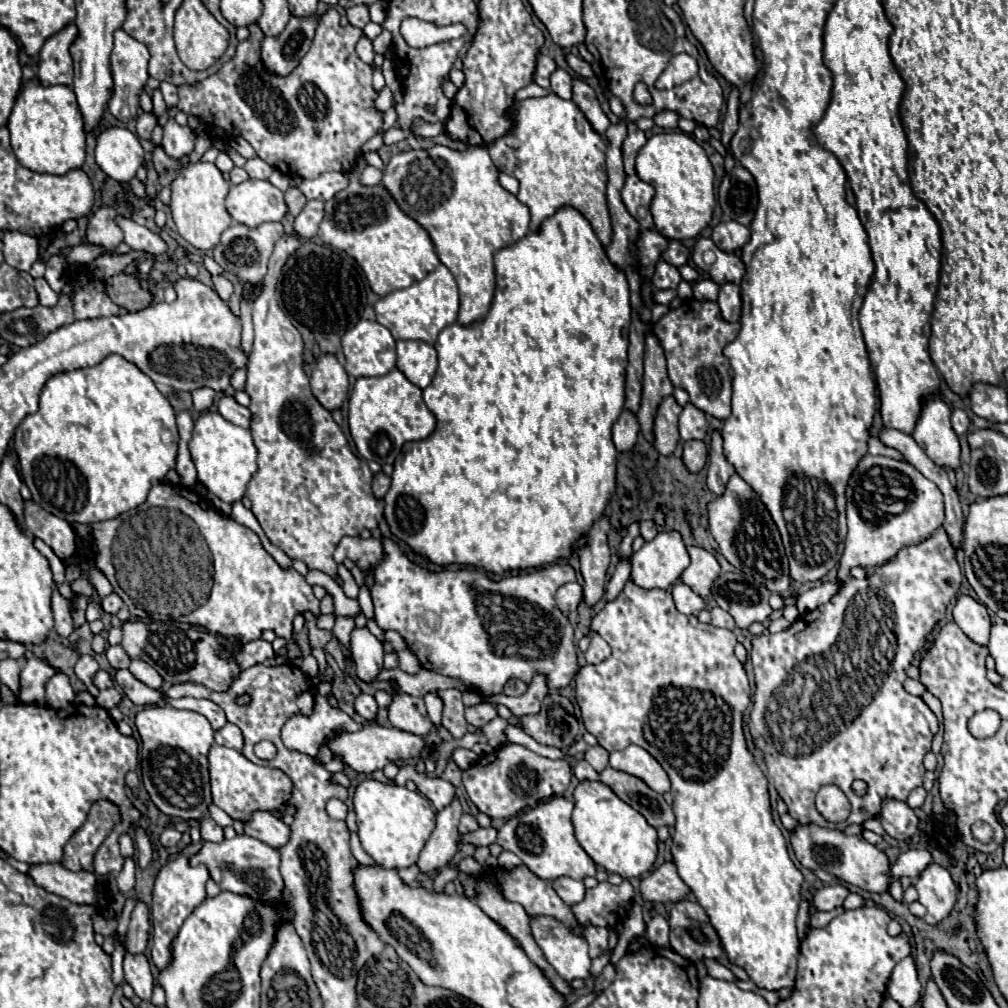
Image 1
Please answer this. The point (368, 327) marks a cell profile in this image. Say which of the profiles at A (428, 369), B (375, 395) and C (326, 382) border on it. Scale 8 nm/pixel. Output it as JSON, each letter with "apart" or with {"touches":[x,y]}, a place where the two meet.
{"A":{"touches":[395,353]},"B":{"touches":[376,376]},"C":{"touches":[345,368]}}

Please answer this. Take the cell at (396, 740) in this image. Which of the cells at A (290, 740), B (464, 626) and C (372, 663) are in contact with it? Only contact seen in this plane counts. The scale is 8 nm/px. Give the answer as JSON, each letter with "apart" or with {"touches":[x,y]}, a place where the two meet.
{"A":{"touches":[340,727]},"B":"apart","C":"apart"}

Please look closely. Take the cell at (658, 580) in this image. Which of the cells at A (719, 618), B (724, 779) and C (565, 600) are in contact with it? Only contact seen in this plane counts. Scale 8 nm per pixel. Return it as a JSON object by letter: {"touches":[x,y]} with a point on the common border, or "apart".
{"A":"apart","B":{"touches":[647,589]},"C":"apart"}

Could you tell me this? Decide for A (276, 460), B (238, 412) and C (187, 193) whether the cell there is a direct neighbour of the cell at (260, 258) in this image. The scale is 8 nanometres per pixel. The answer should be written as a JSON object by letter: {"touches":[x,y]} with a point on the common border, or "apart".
{"A":{"touches":[271,256]},"B":"apart","C":{"touches":[219,238]}}

